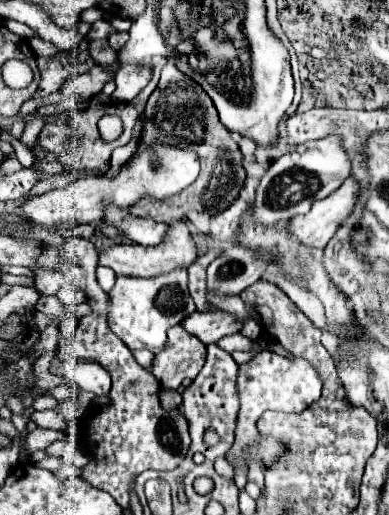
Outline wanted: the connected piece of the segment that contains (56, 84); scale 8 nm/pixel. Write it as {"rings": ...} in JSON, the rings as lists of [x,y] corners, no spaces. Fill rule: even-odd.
{"rings":[[[36,58],[38,62],[38,68],[40,68],[40,74],[42,74],[42,80],[38,84],[38,90],[34,92],[32,100],[40,100],[52,92],[58,92],[60,86],[71,78],[78,74],[78,65],[76,66],[62,66],[60,62],[56,62],[54,58]]]}

